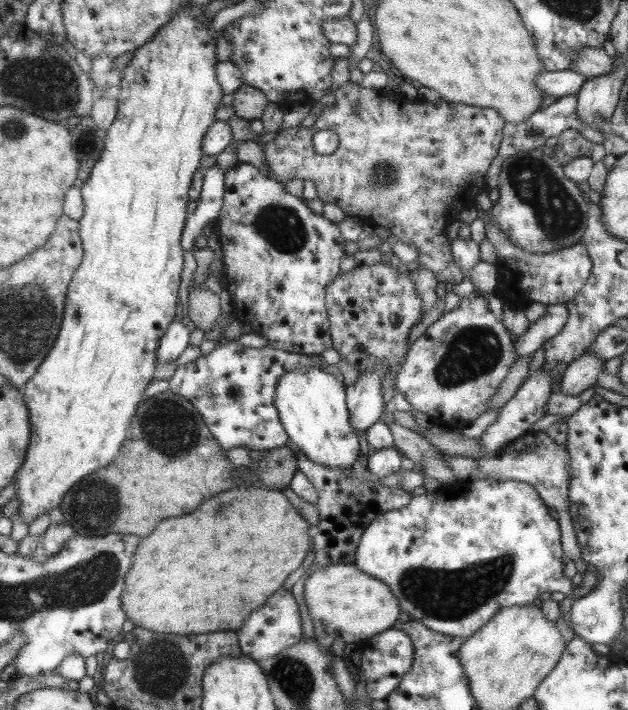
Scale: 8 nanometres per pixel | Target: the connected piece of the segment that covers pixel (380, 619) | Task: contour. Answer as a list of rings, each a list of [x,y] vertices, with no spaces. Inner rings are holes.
[[[352,561],[329,564],[310,573],[303,586],[303,602],[316,628],[317,644],[324,651],[336,638],[344,643],[358,643],[391,628],[401,612],[398,599],[387,584],[369,576]]]

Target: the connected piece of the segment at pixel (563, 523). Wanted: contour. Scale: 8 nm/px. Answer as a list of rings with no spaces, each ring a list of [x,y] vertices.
[[[543,431],[530,432],[521,435],[505,445],[498,453],[487,455],[476,460],[476,470],[483,479],[516,480],[530,484],[538,491],[538,495],[547,503],[549,508],[556,510],[559,515],[559,529],[562,532],[562,547],[568,560],[574,562],[576,572],[586,571],[580,557],[578,539],[575,537],[573,524],[570,517],[569,491],[569,455],[565,445],[554,442]]]

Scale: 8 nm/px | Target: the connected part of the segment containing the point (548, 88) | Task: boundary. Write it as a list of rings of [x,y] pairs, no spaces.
[[[570,69],[547,71],[537,76],[537,87],[541,89],[543,96],[561,98],[567,95],[576,95],[581,83],[587,79],[582,74],[577,74]]]

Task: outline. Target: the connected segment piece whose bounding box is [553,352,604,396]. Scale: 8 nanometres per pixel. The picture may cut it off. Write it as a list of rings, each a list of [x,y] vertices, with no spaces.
[[[583,353],[572,360],[562,373],[561,383],[554,388],[555,393],[577,396],[596,384],[604,360],[593,353]]]

